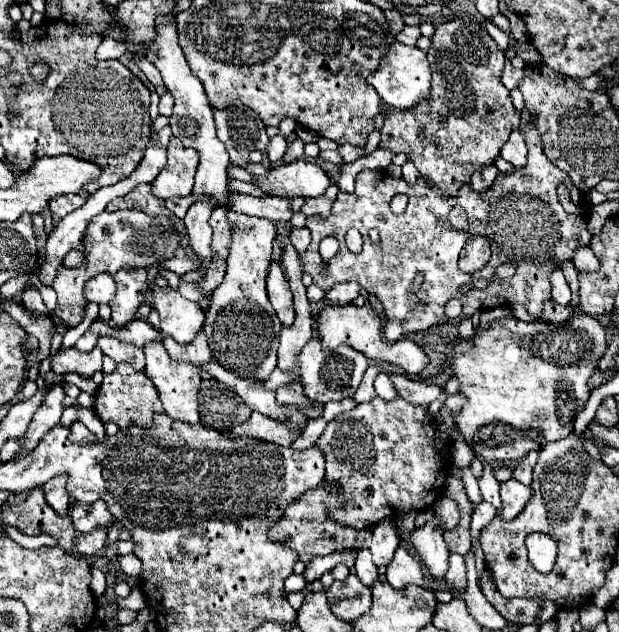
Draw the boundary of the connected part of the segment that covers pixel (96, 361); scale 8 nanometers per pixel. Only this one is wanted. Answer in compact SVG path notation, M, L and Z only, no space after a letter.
M68 347L64 351L56 351L50 357L50 367L56 375L62 373L78 373L82 377L92 377L96 371L102 371L104 353L94 347L90 353L82 353L76 347Z

